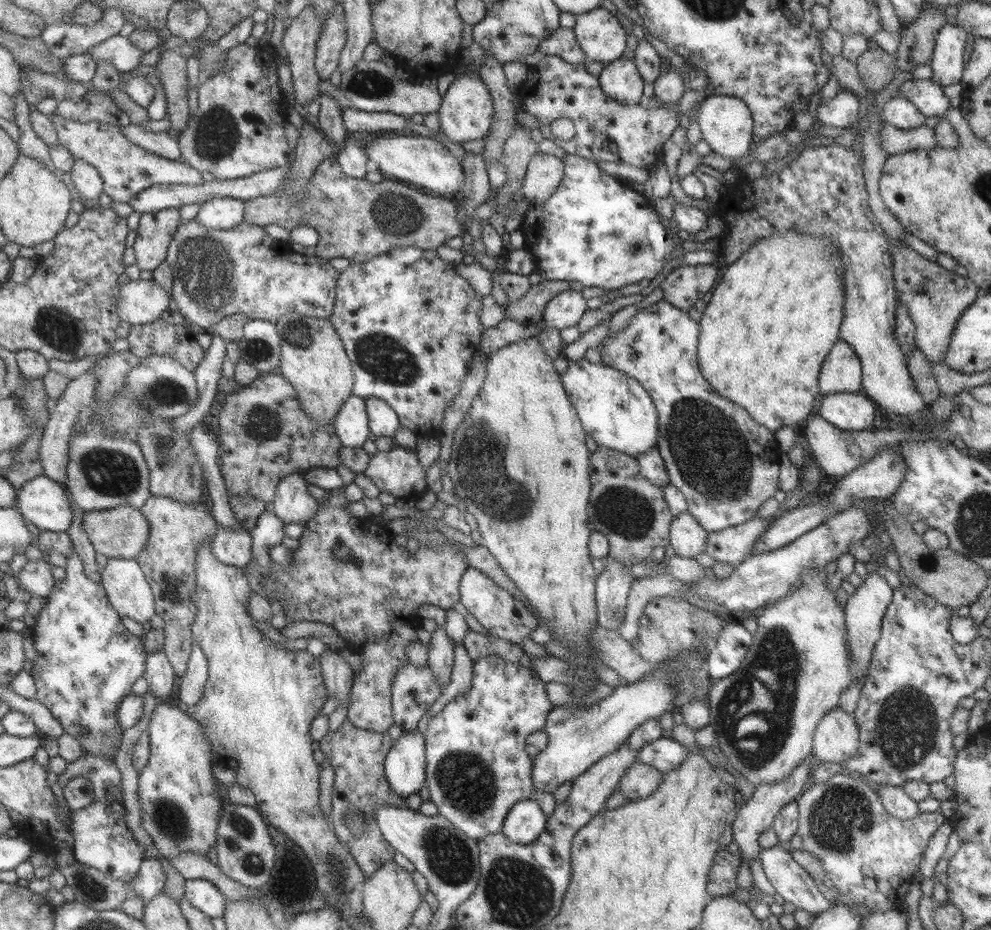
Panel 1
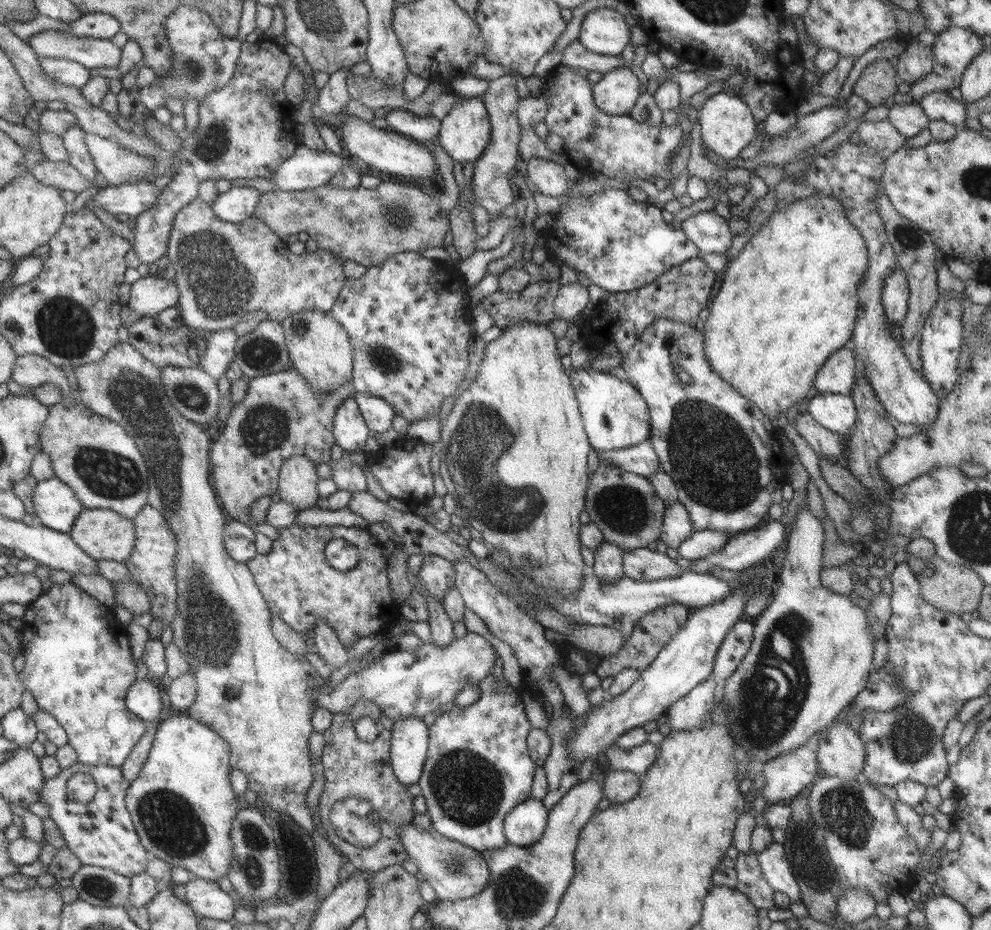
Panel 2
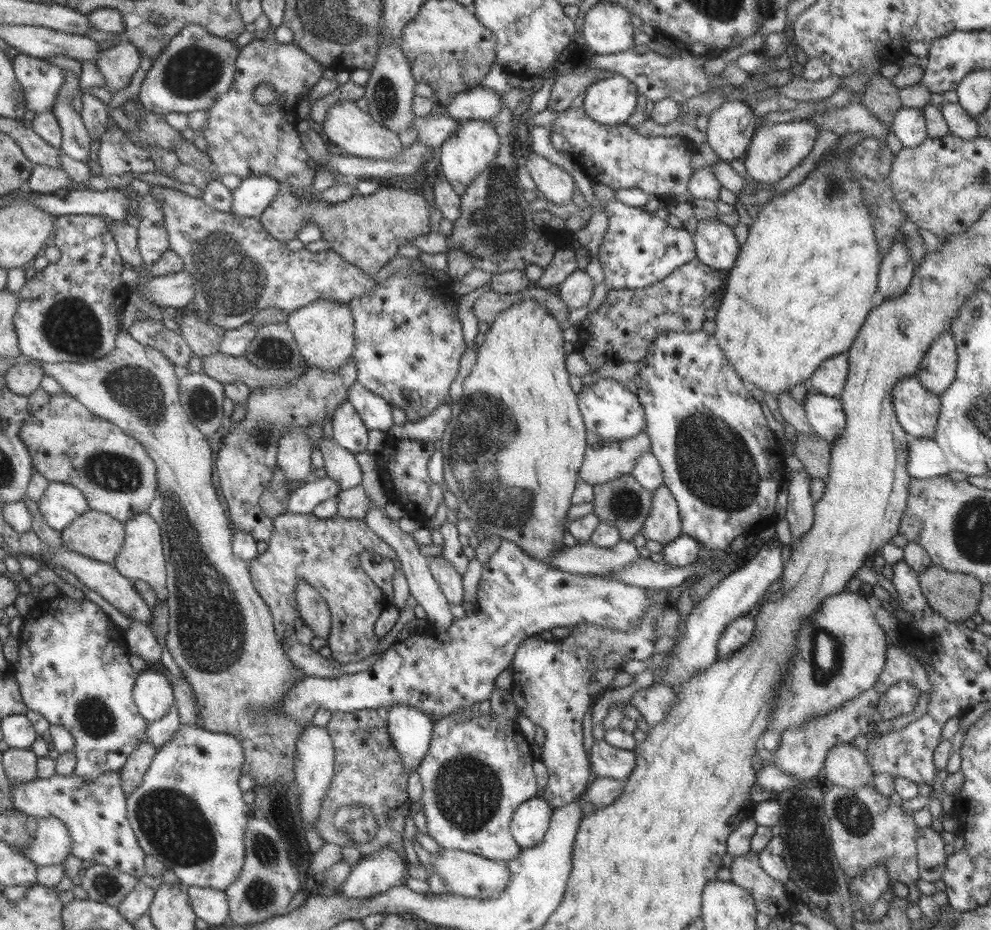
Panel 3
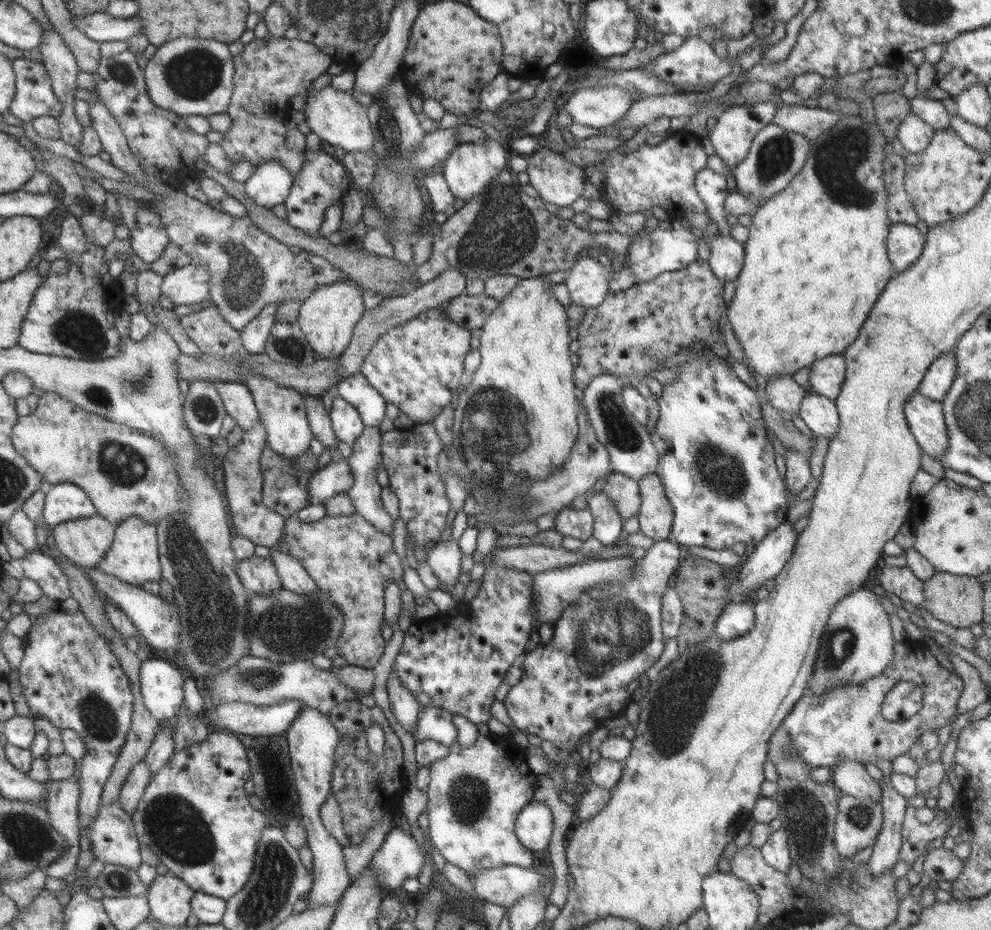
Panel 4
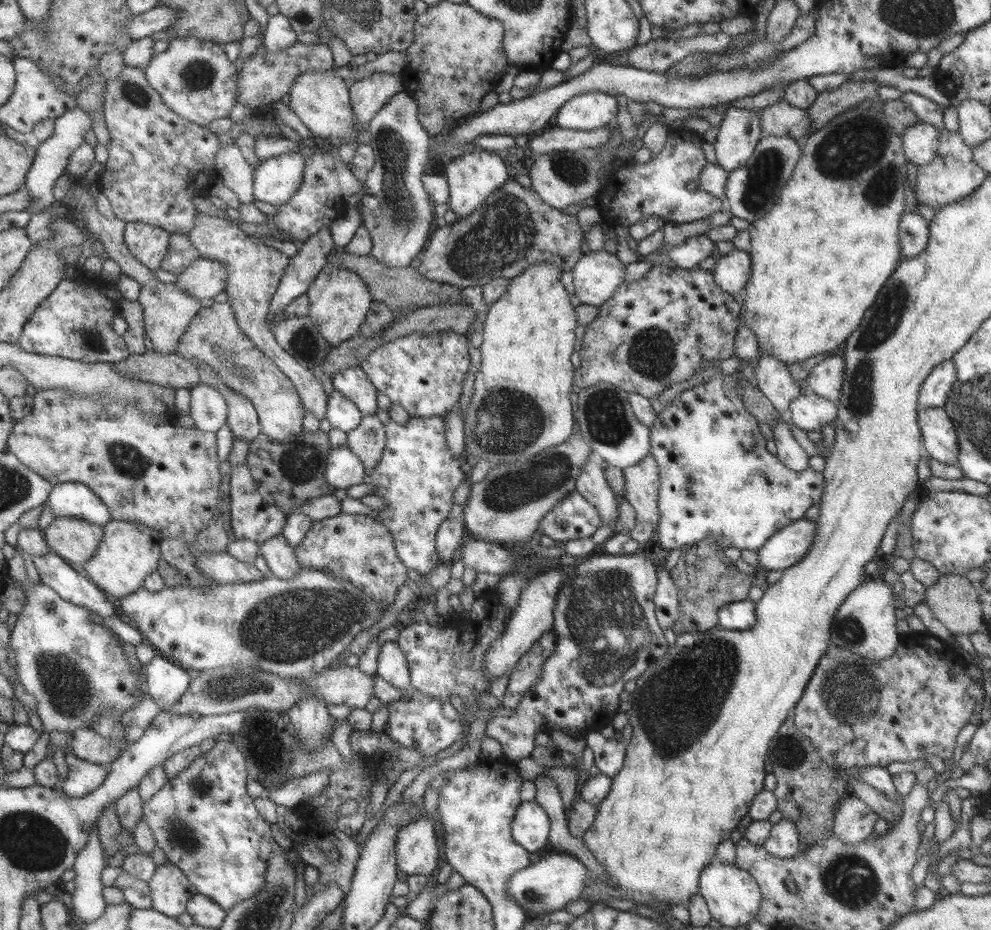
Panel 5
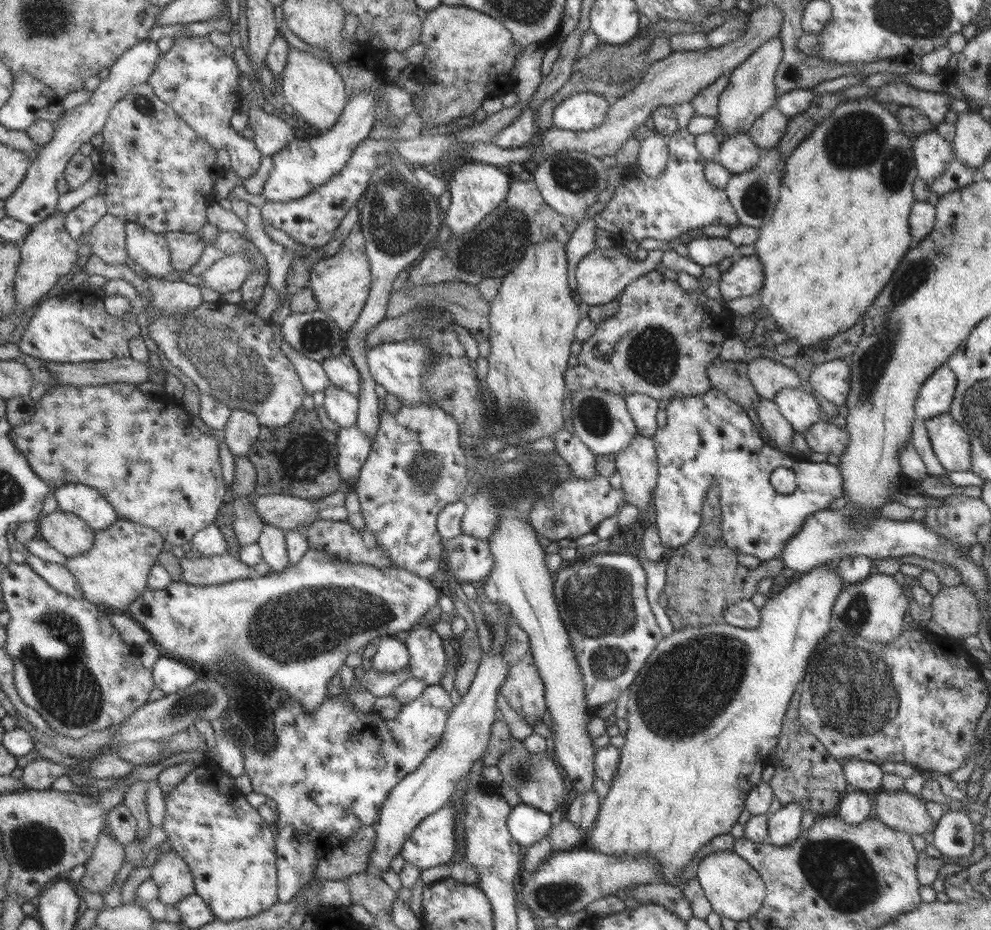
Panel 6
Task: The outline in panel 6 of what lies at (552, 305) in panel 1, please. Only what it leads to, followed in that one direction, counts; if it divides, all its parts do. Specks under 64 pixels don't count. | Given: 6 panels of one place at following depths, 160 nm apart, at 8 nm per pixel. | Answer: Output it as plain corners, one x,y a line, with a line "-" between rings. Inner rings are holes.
616,246
592,250
577,263
574,273
577,281
576,292
581,297
581,302
587,304
589,307
595,307
619,298
627,284
633,282
639,276
655,270
662,252
659,249
649,250
644,260
631,261
628,256
619,253
616,250

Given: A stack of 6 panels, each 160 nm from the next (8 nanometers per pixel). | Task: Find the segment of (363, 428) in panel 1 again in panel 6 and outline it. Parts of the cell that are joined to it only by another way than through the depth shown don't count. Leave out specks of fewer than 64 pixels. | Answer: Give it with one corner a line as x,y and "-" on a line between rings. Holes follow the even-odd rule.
331,383
324,388
323,392
324,402
322,406
328,419
339,428
349,428
349,426
355,425
358,398

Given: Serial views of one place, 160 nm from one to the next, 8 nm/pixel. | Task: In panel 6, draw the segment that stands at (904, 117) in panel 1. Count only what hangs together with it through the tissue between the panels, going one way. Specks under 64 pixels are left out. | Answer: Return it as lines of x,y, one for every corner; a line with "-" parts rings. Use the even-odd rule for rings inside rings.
934,130
913,138
912,151
916,175
924,183
939,178
947,170
953,155
951,143

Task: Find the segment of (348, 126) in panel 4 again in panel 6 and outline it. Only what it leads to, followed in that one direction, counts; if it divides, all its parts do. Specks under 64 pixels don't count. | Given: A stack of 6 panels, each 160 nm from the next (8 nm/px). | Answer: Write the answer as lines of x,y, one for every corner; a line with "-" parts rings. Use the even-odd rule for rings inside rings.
289,46
280,75
282,76
280,95
285,98
287,111
291,112
299,122
315,126
321,131
335,124
347,98
341,75
327,59

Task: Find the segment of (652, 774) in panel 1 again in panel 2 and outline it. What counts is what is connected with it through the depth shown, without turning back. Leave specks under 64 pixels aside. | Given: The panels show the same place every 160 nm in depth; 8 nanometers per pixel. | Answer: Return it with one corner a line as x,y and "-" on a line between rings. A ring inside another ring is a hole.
613,770
603,778
603,797
610,804
623,803
631,800
639,792
641,776
629,771

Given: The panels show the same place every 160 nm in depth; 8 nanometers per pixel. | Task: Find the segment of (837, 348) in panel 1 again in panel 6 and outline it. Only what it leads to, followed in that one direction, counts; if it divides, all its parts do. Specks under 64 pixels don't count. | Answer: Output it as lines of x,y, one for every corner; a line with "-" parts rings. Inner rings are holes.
843,359
831,360
816,365
808,377
813,392
821,394
836,407
845,404
850,389
850,366

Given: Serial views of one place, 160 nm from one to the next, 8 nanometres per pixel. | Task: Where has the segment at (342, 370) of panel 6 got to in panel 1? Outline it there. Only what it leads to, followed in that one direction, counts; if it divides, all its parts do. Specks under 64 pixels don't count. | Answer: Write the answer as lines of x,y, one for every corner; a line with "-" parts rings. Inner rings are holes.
364,397
369,432
375,437
393,437
399,429
399,418
391,407
377,397

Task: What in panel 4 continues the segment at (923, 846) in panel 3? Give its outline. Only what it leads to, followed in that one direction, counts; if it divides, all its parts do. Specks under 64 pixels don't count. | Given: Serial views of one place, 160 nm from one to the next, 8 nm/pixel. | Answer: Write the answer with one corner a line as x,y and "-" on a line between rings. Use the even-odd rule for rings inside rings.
942,847
929,851
922,863
924,881
955,880
964,867
964,859
959,859
951,850

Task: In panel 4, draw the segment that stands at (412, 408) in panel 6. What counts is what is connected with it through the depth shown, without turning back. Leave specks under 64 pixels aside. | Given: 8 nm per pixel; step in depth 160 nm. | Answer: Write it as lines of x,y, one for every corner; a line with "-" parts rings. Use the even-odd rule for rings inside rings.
431,421
414,423
410,430
387,430
381,436
380,451
382,465
388,476
388,487
398,498
398,516
405,524
406,536
410,536
413,545
413,556
421,563
426,561
427,549
439,539
439,534
445,528
445,518
450,509
450,502
447,498
444,482
441,474
437,471
437,453
441,452
442,444
433,428

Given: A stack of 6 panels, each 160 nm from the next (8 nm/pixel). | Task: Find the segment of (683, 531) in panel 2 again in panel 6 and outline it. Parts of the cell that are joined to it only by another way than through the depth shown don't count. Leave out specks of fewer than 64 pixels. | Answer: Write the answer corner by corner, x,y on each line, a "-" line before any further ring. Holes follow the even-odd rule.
637,433
612,459
615,470
620,474
620,489
627,504
646,510
658,475
653,439

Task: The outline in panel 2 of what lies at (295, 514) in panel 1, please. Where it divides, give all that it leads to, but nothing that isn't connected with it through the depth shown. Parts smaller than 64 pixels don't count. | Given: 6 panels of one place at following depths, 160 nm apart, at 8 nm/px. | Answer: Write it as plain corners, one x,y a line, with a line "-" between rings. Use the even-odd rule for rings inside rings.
295,453
280,464
277,492
296,509
311,508
318,497
317,481
315,465
303,454

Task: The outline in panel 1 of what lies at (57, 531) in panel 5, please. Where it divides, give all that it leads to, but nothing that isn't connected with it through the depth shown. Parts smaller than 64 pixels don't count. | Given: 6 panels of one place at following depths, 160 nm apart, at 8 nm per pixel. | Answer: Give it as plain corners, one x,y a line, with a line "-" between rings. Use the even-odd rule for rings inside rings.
127,505
100,511
84,511
81,526
96,554
107,558
134,558
147,542
147,521
137,508

